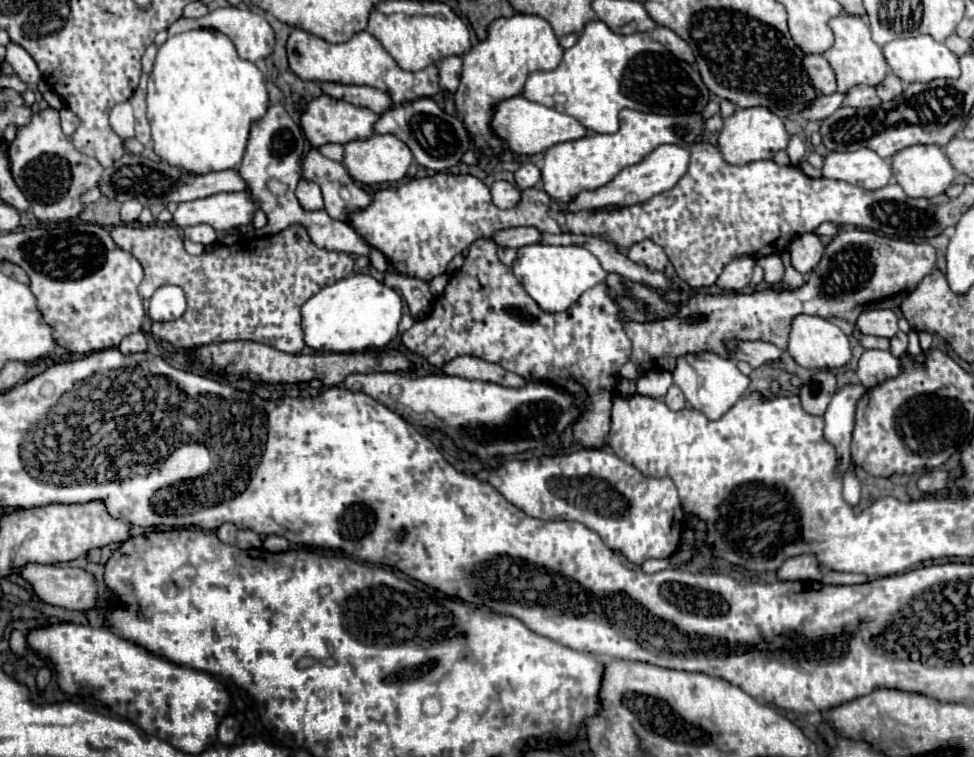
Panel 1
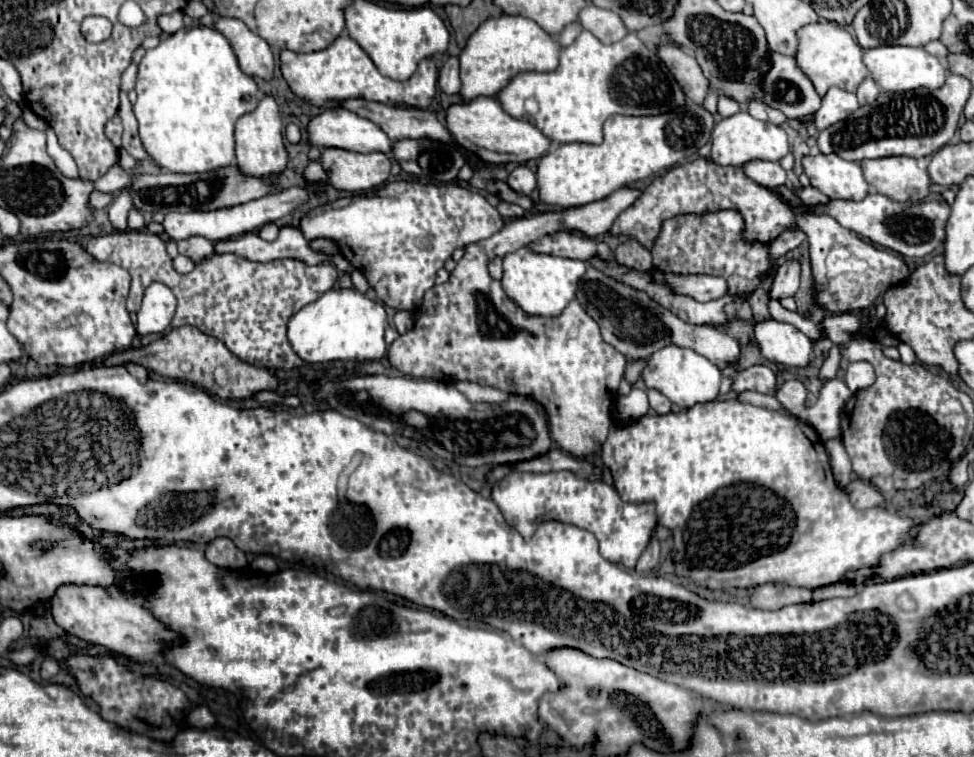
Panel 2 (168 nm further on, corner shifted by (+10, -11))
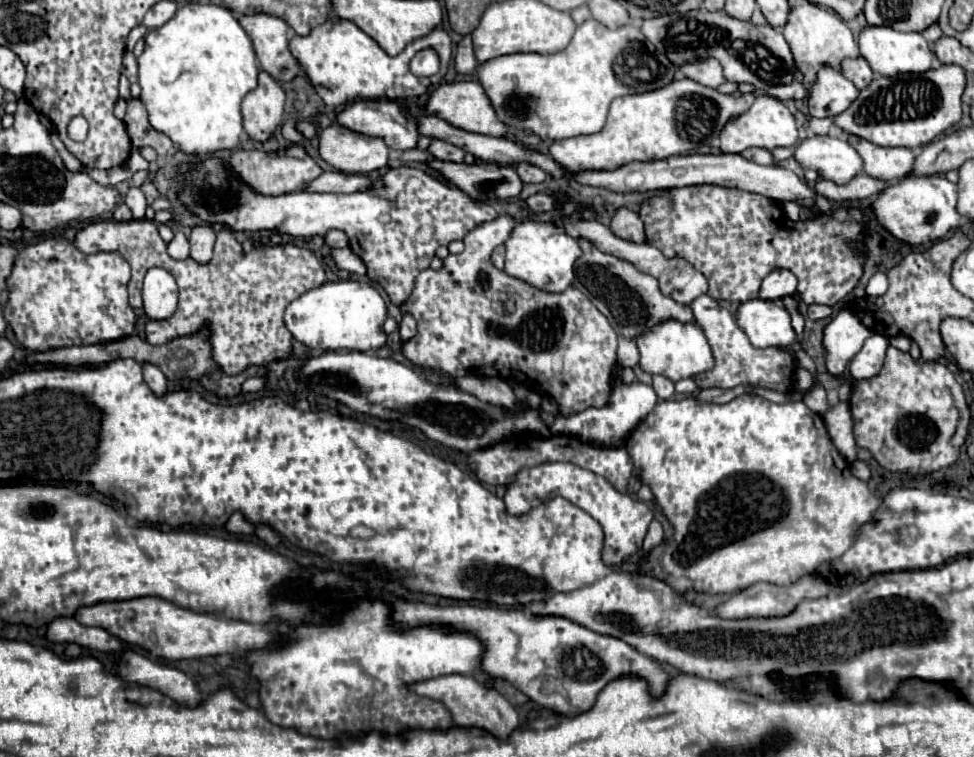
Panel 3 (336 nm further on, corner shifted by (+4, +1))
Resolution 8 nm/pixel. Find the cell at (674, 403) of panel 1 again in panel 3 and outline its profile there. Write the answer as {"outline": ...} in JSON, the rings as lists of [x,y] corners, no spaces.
{"outline":[[[653,375],[653,389],[659,399],[671,399],[675,395],[675,385],[663,375]]]}

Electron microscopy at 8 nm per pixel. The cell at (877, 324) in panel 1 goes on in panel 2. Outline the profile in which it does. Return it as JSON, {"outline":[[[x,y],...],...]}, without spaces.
{"outline":[[[841,313],[841,315],[829,315],[821,319],[821,325],[825,327],[827,337],[835,343],[835,345],[843,345],[847,341],[851,341],[855,337],[855,333],[865,331],[869,333],[869,329],[861,327],[861,321],[857,317],[857,313]]]}

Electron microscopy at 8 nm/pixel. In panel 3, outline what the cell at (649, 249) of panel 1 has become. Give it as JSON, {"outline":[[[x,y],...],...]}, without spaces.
{"outline":[[[619,209],[609,227],[621,239],[627,239],[633,243],[645,243],[647,241],[643,221],[639,219],[637,213],[633,213],[629,209]]]}

